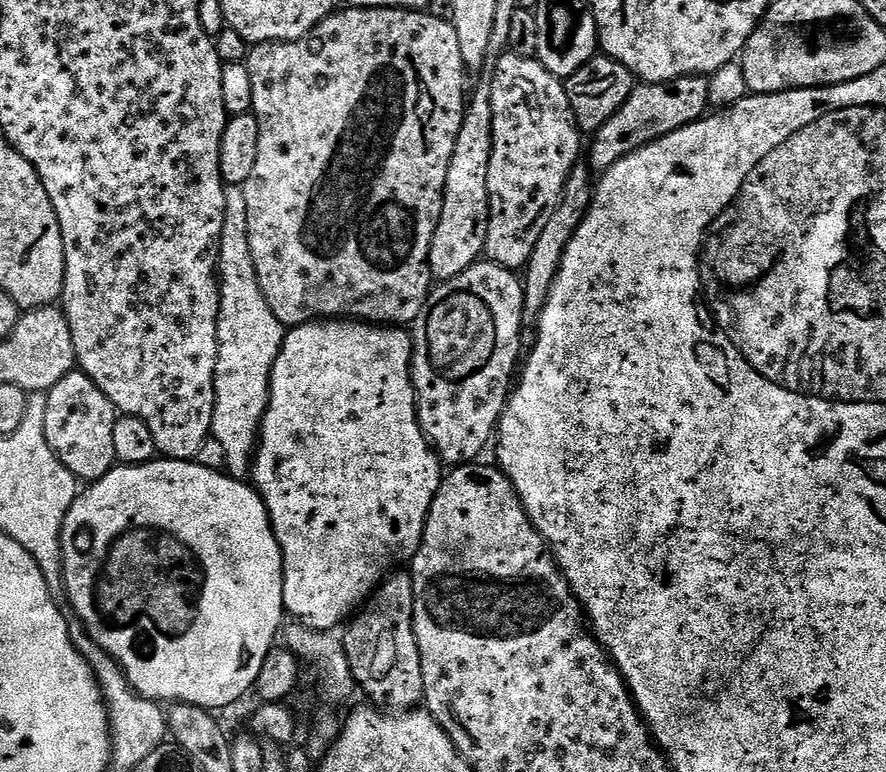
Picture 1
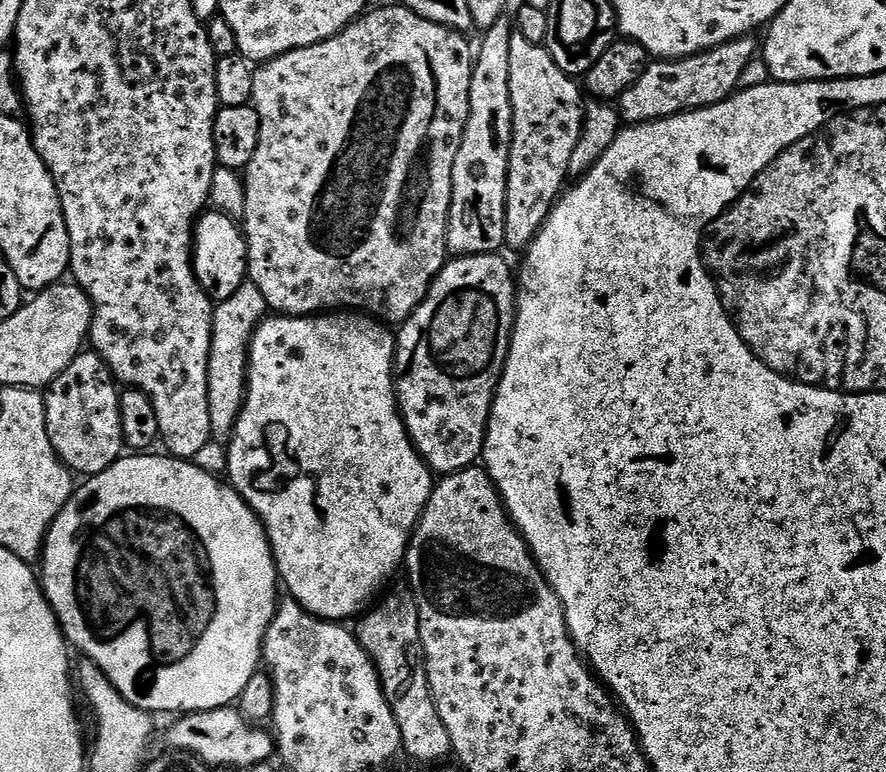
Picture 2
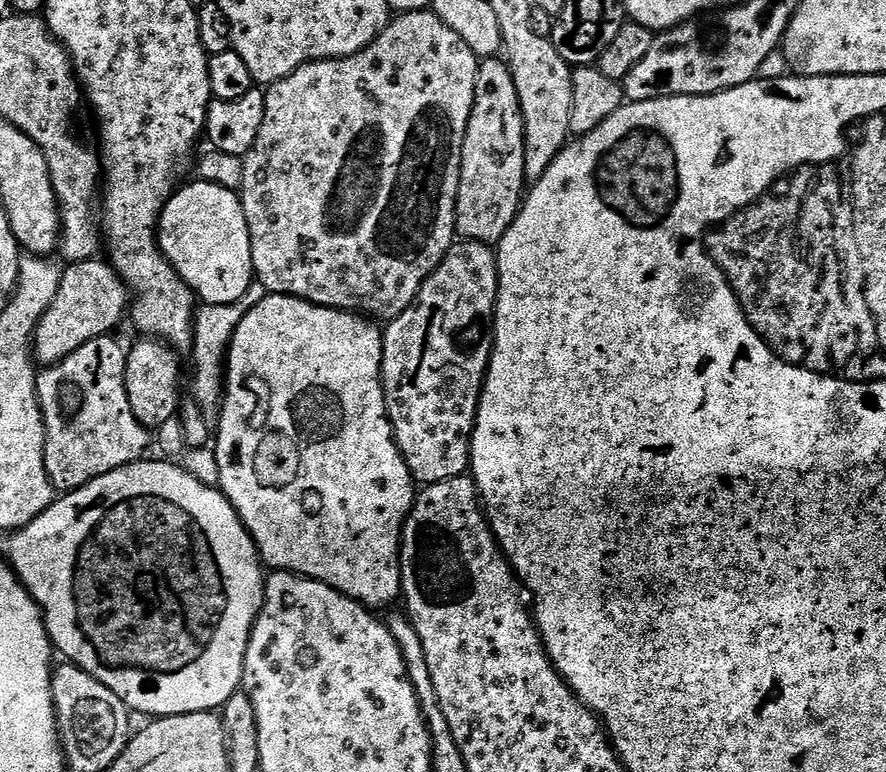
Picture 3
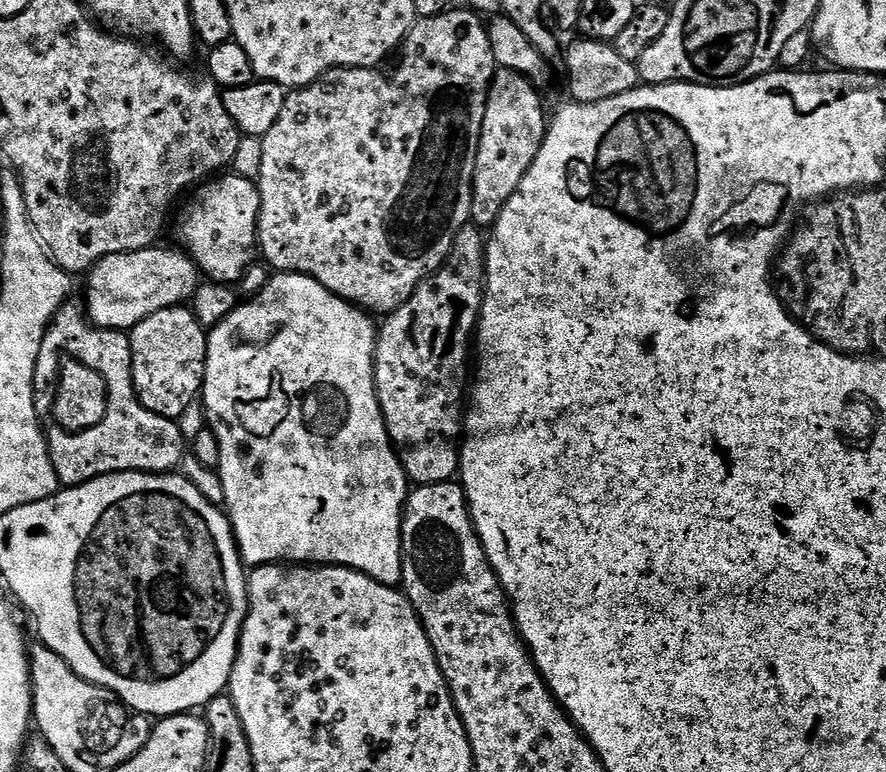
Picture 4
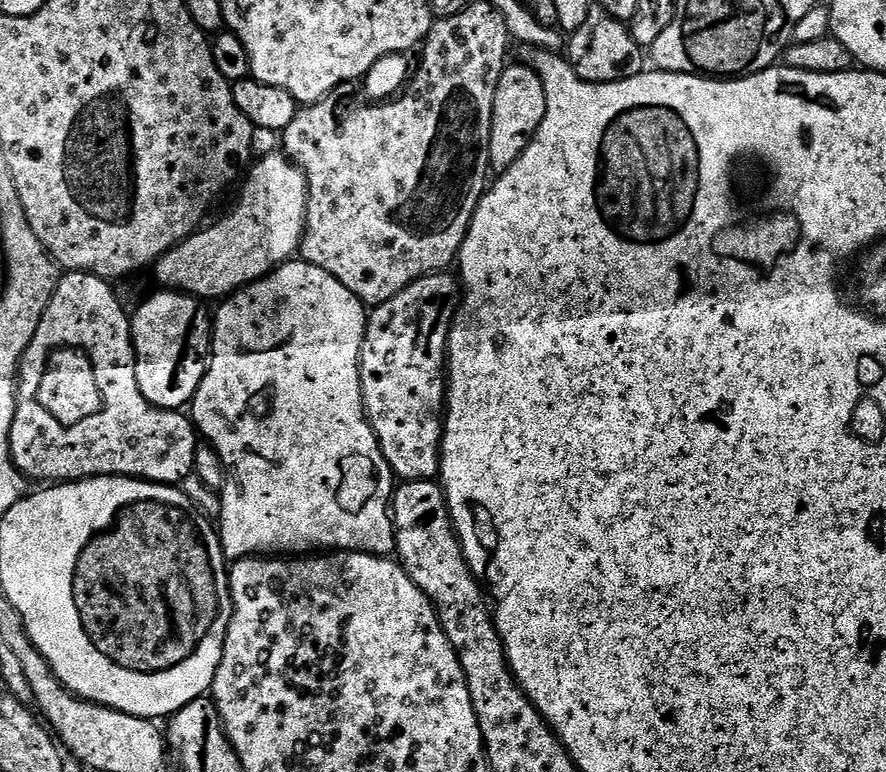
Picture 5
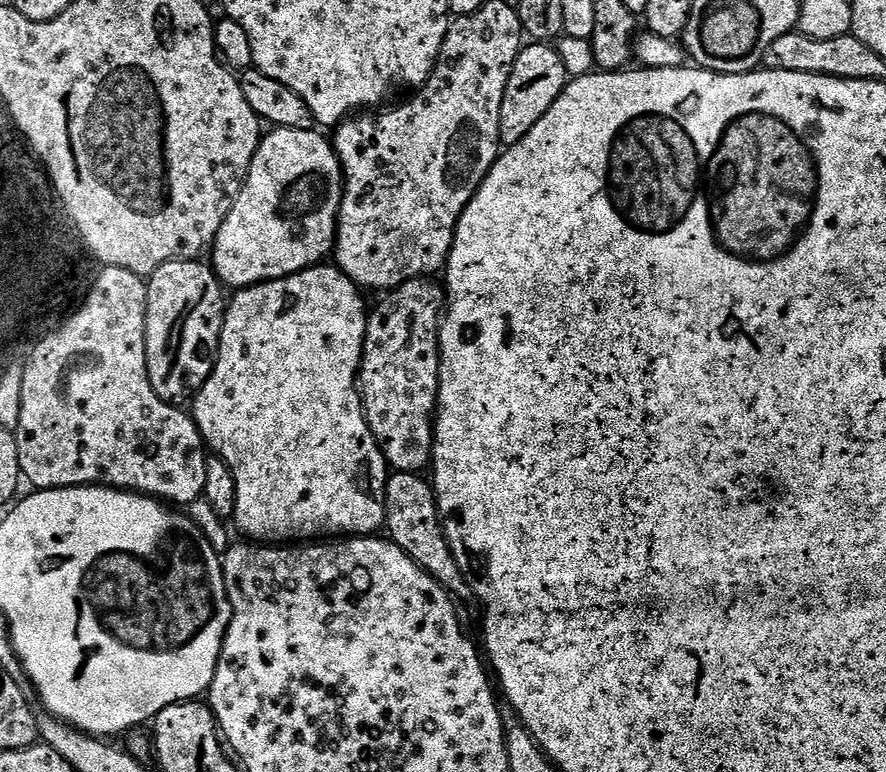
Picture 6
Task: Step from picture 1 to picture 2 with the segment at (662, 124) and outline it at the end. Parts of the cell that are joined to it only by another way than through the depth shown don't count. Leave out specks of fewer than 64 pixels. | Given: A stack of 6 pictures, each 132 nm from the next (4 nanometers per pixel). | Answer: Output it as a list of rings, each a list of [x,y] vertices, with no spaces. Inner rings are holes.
[[[751,35],[731,40],[722,46],[714,46],[709,52],[686,56],[683,60],[661,60],[649,63],[644,73],[618,98],[618,111],[625,125],[645,124],[661,120],[664,116],[676,116],[693,108],[708,108],[729,99],[740,88],[742,70],[746,62],[754,59],[758,44]]]

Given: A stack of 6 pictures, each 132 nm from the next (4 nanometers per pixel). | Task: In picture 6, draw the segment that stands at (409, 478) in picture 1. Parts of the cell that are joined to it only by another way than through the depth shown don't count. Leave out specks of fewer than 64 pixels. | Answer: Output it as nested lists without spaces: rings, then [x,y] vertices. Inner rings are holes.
[[[317,266],[304,268],[292,276],[283,276],[281,280],[268,280],[265,284],[253,284],[250,288],[241,288],[236,296],[227,301],[224,310],[224,325],[220,331],[220,353],[216,356],[216,365],[210,378],[196,393],[191,401],[190,415],[196,421],[205,445],[217,457],[228,464],[236,487],[236,511],[234,523],[245,532],[252,542],[308,542],[313,538],[351,538],[353,536],[371,536],[385,527],[384,491],[388,485],[390,469],[384,461],[384,455],[376,445],[374,434],[364,416],[364,406],[358,391],[358,373],[360,355],[364,353],[364,335],[370,315],[364,309],[361,289],[341,268],[335,266]]]

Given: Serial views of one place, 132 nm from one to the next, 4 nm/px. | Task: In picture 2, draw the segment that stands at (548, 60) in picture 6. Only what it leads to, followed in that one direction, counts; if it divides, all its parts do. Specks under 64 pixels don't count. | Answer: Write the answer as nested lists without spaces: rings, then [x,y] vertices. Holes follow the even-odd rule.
[[[505,14],[494,26],[483,29],[480,48],[475,49],[470,78],[470,114],[458,158],[454,158],[452,171],[452,201],[448,215],[448,251],[453,257],[477,256],[487,252],[496,254],[505,247],[506,178],[508,177],[508,151],[512,141],[512,103],[510,102],[510,42],[514,35],[514,20]]]

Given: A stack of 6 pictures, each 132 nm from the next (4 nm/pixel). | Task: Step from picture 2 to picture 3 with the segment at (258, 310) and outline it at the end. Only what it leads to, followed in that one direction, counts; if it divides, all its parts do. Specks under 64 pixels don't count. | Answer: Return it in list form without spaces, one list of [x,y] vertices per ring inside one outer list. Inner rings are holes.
[[[254,282],[249,289],[246,290],[246,294],[244,294],[242,298],[239,298],[238,302],[227,303],[226,305],[208,305],[201,303],[196,309],[196,319],[192,321],[192,347],[190,349],[190,355],[192,355],[191,399],[198,406],[198,410],[206,422],[206,426],[212,430],[220,427],[220,405],[224,403],[224,381],[226,379],[228,347],[234,338],[234,330],[238,330],[238,322],[242,322],[242,318],[246,318],[246,314],[250,310],[254,310],[254,306],[258,306],[258,302],[262,302],[265,294],[264,287],[259,282]]]

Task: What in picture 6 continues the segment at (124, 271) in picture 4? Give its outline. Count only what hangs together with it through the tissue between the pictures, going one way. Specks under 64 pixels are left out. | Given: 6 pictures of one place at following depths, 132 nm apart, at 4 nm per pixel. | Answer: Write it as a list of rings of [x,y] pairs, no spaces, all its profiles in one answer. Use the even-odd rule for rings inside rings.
[[[273,127],[271,129],[272,133],[265,135],[263,139],[260,141],[260,145],[258,146],[258,150],[254,154],[254,158],[252,159],[252,165],[250,166],[250,170],[248,171],[248,179],[245,180],[244,185],[242,186],[242,190],[238,194],[238,198],[236,199],[236,205],[230,210],[230,214],[226,214],[226,222],[222,222],[222,230],[218,230],[218,234],[216,235],[216,242],[212,245],[210,249],[210,257],[212,256],[212,264],[216,267],[216,274],[214,274],[215,279],[219,281],[219,283],[227,286],[232,290],[239,290],[241,288],[250,288],[253,284],[265,284],[268,280],[281,280],[283,276],[292,276],[295,272],[300,272],[304,268],[315,268],[321,262],[327,261],[324,260],[333,255],[335,246],[336,246],[336,237],[338,235],[338,221],[340,219],[340,209],[342,207],[342,201],[344,199],[344,170],[340,166],[340,158],[336,155],[336,150],[331,139],[328,140],[323,136],[322,133],[316,132],[320,130],[313,130],[312,128],[277,128]]]

